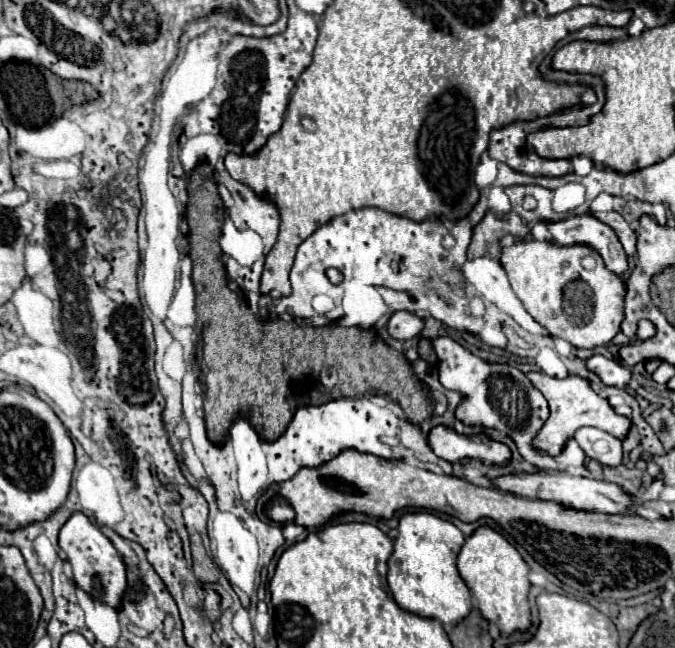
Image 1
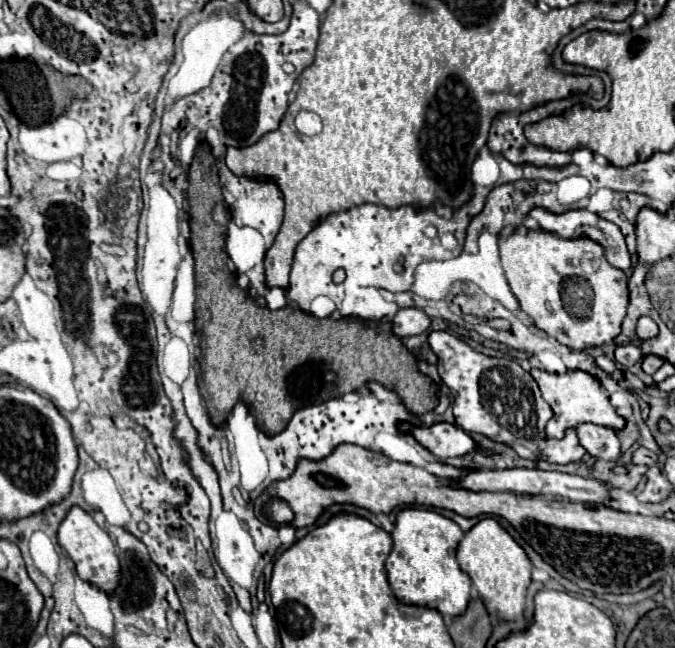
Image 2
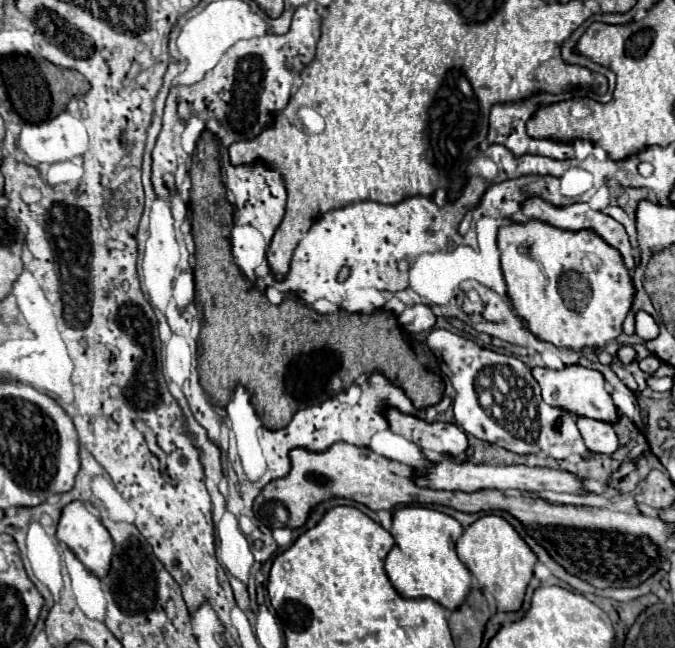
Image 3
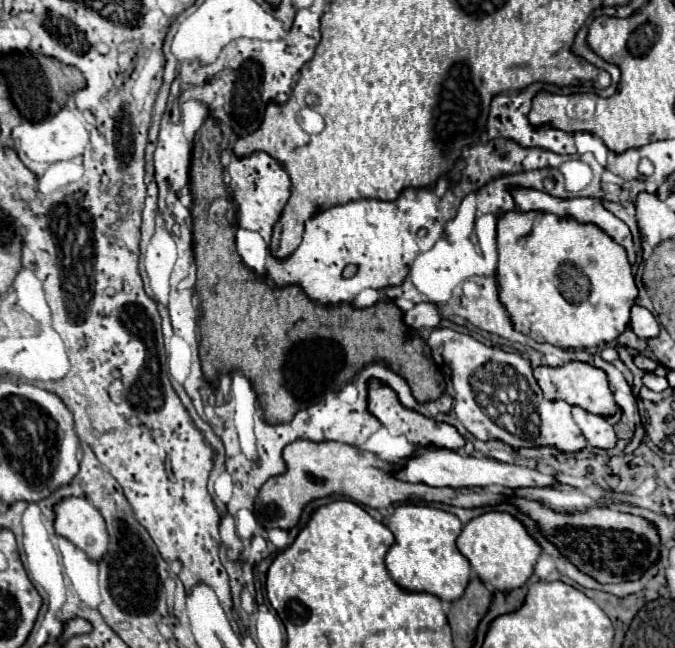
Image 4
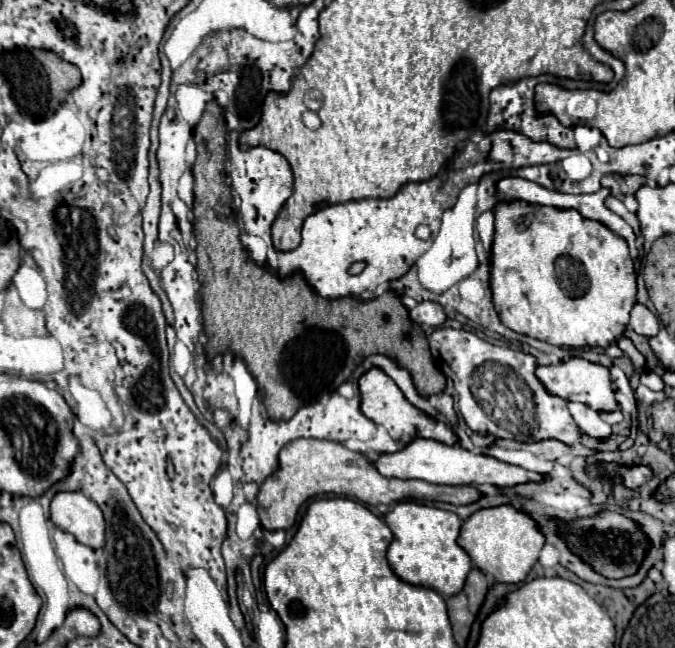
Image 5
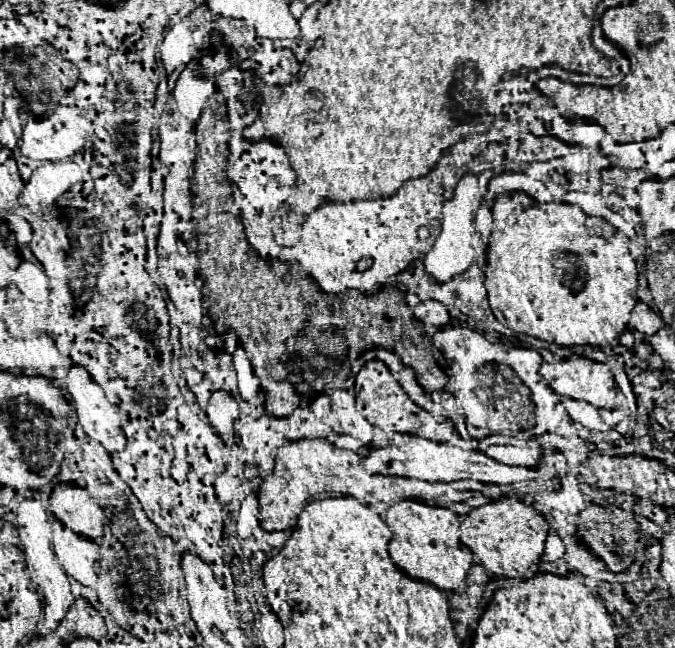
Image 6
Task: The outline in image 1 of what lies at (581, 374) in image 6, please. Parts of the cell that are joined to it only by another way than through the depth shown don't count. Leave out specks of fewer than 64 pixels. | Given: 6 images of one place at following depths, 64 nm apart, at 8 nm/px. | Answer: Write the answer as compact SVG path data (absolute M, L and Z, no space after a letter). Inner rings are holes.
M528 372L528 378L544 394L544 398L550 404L550 418L542 426L540 434L534 438L536 448L548 452L550 456L556 456L564 448L566 440L570 440L574 436L574 432L582 426L596 426L600 430L610 432L612 436L616 436L620 440L626 436L626 432L630 428L630 420L626 416L616 414L614 408L608 404L608 400L598 396L590 388L590 382L586 378L576 376L576 374L568 374L566 378L552 378L542 372Z

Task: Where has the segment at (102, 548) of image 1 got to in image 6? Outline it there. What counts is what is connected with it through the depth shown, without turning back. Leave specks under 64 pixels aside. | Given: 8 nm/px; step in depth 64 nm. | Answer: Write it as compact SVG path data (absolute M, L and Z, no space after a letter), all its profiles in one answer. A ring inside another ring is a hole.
M58 488L50 496L50 510L56 520L72 534L98 538L104 528L104 514L98 502L82 496L76 488Z

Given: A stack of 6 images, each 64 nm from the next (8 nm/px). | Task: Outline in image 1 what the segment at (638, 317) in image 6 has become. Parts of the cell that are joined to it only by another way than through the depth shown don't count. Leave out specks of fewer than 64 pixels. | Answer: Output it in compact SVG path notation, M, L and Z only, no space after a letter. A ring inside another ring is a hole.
M642 318L642 320L638 322L638 332L636 332L636 338L638 338L638 340L648 340L648 338L652 338L654 334L656 334L654 324L652 324L650 320Z

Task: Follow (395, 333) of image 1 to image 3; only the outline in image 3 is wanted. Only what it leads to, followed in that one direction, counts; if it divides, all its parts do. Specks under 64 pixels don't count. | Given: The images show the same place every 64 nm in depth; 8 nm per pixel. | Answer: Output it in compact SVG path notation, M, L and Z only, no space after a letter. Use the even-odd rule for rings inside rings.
M416 304L406 308L402 314L398 314L398 322L406 332L416 334L416 332L432 330L436 324L436 316L428 304Z

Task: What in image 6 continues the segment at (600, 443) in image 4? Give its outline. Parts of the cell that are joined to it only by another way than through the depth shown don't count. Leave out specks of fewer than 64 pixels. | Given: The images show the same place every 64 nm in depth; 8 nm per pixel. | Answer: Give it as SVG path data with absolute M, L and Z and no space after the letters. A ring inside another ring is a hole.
M562 398L562 404L564 404L564 410L568 412L568 416L582 428L588 428L588 430L608 430L608 426L604 424L604 420L600 418L598 410L584 404L584 402L578 402L578 400L566 400Z

